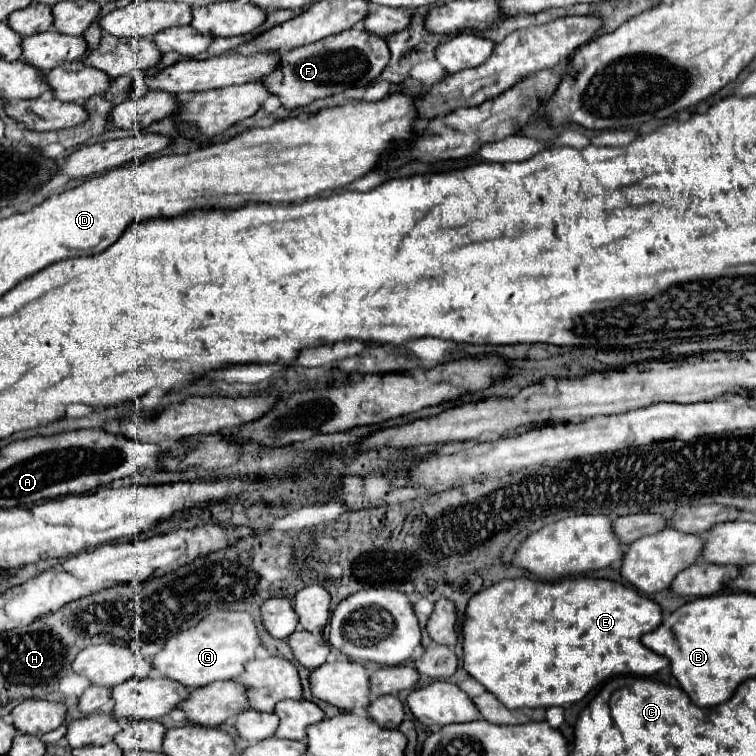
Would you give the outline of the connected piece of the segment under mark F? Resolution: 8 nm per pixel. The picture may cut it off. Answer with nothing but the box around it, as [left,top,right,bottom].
[263,27,389,109]

